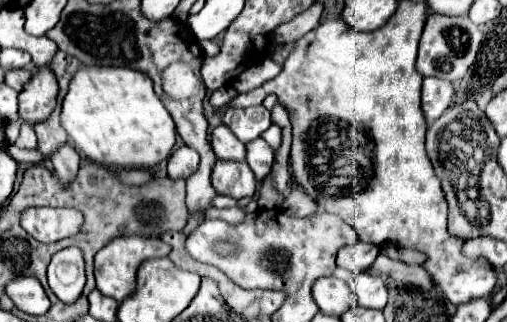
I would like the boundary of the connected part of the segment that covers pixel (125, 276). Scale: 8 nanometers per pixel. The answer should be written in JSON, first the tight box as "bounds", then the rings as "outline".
{"bounds":[95,236,171,302],"outline":[[[143,236],[115,238],[95,254],[97,290],[101,290],[105,296],[115,298],[117,302],[125,300],[127,296],[131,296],[135,292],[135,286],[137,286],[135,278],[137,278],[137,270],[139,270],[141,262],[145,262],[147,258],[169,256],[169,252],[171,252],[171,246],[165,244],[160,238],[143,238]]]}

